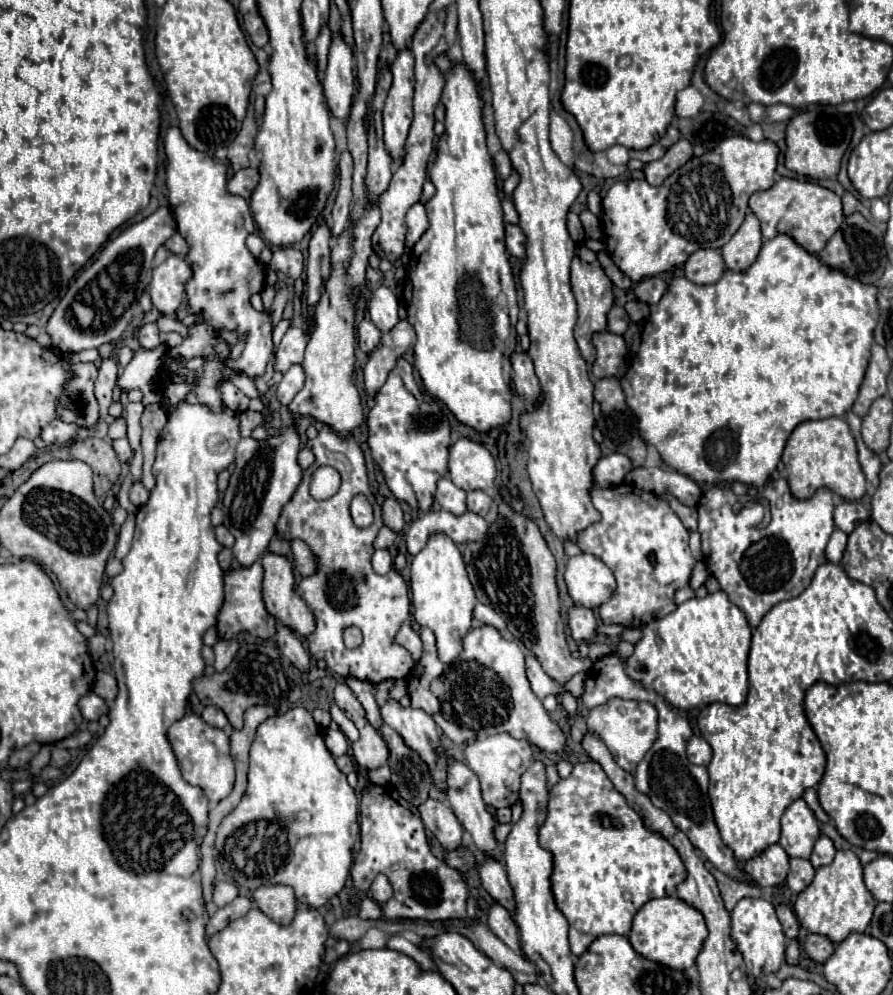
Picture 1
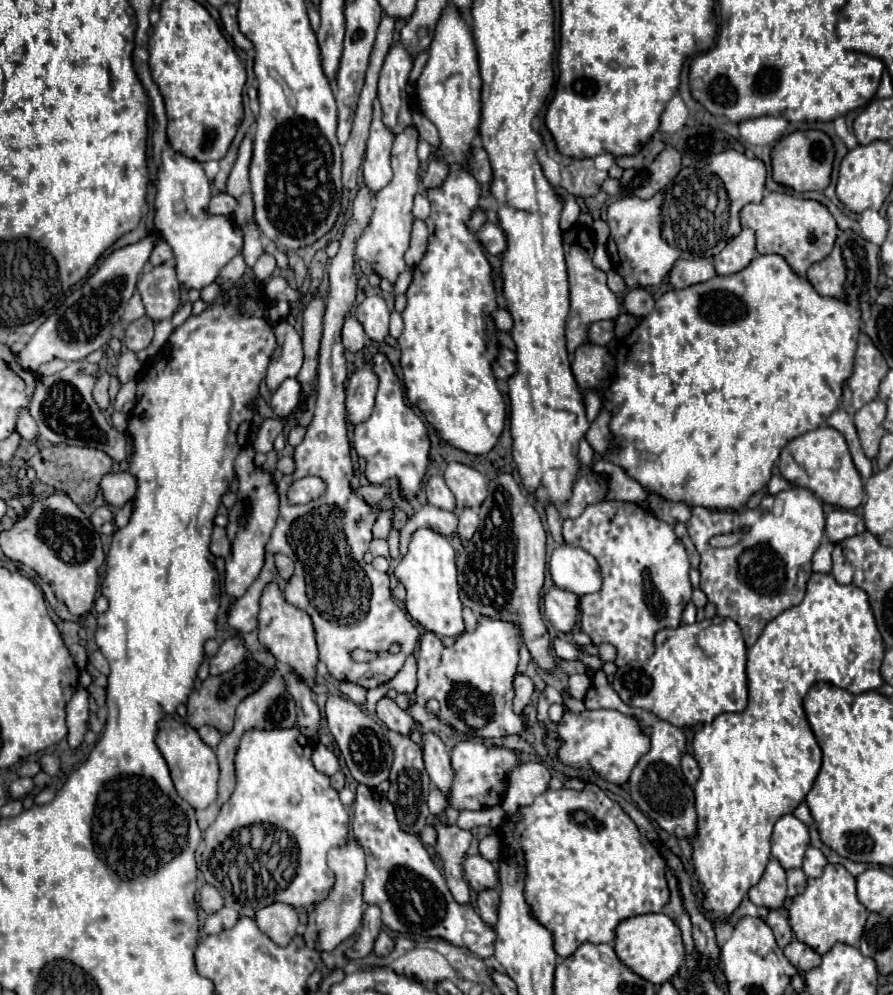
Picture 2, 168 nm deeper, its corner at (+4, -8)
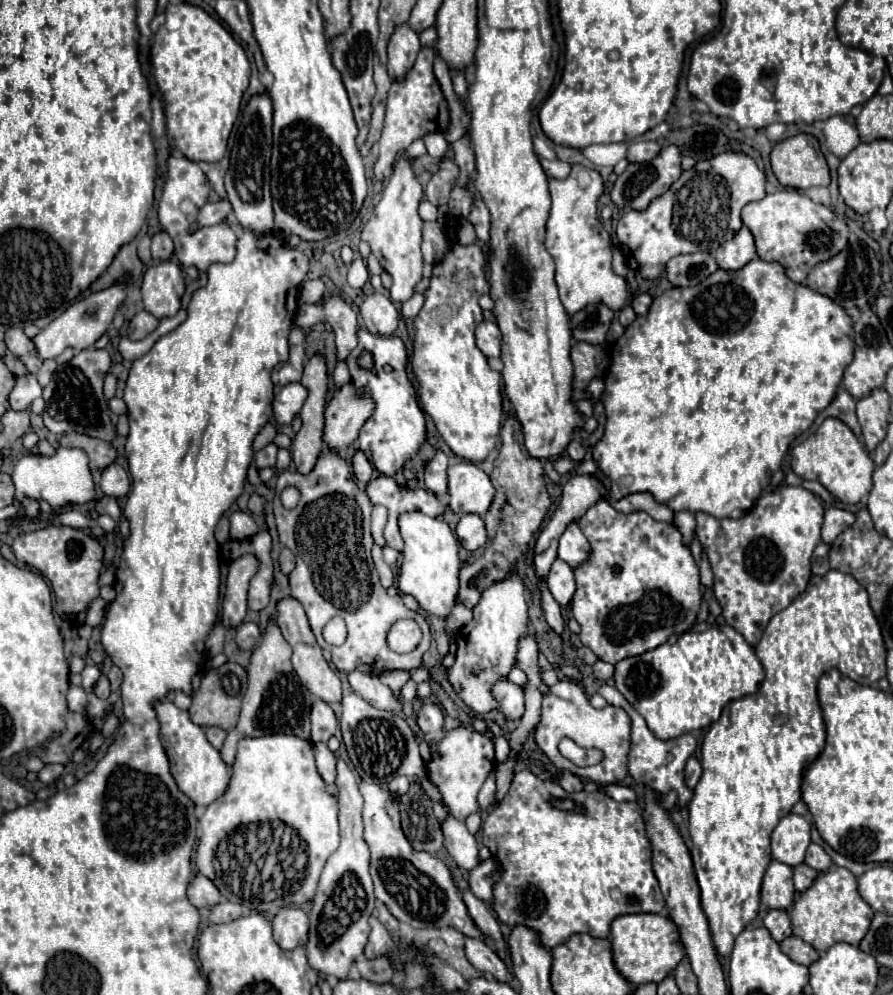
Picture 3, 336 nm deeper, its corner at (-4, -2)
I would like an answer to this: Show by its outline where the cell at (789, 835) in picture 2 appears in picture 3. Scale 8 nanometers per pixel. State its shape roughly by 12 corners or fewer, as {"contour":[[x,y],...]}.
{"contour":[[796,813],[772,833],[772,857],[796,867],[810,845],[810,823]]}

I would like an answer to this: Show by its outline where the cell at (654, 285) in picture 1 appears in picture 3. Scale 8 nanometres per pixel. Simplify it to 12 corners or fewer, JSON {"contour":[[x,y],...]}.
{"contour":[[640,293],[632,299],[636,315],[646,315],[652,297]]}

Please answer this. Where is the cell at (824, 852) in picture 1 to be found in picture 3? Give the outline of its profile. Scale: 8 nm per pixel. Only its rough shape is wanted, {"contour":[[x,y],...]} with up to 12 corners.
{"contour":[[810,843],[806,861],[816,871],[832,867],[830,855]]}

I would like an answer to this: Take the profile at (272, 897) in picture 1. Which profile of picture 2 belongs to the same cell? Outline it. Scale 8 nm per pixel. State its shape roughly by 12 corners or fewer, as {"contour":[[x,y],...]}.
{"contour":[[284,903],[256,913],[264,935],[284,947],[298,929],[298,913]]}

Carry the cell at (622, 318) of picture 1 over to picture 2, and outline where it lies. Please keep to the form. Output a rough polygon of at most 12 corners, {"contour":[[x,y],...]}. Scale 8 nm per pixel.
{"contour":[[614,321],[588,327],[588,341],[608,345],[614,339]]}

